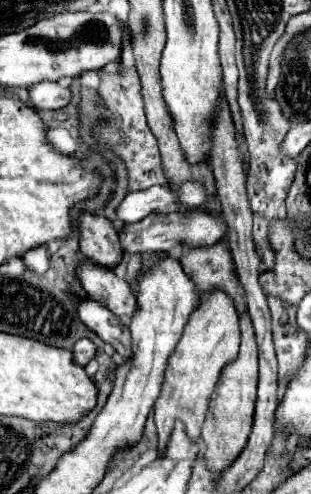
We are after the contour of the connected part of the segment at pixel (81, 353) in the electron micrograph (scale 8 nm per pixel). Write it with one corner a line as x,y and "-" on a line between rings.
82,338
80,342
76,342
72,354
80,366
86,366
96,356
96,344
90,338

